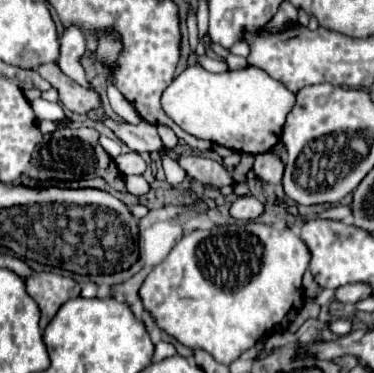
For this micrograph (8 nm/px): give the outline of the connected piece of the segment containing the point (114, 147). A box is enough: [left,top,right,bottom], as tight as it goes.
[99,135,121,159]

